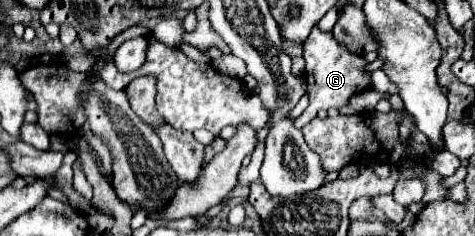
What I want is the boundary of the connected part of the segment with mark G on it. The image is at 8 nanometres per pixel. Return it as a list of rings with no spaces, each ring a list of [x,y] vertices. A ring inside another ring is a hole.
[[[317,26],[311,30],[309,38],[303,44],[303,58],[307,62],[307,96],[309,96],[309,106],[305,112],[295,120],[295,126],[301,130],[305,122],[311,122],[319,110],[329,110],[329,108],[343,108],[347,106],[349,98],[369,90],[371,88],[371,72],[365,72],[367,60],[363,56],[353,54],[345,44],[335,40],[333,32],[323,32]]]

